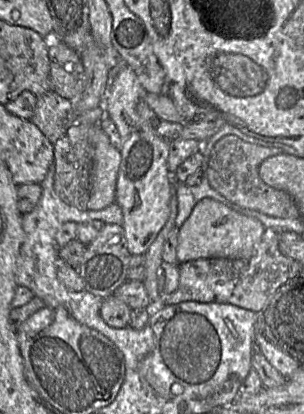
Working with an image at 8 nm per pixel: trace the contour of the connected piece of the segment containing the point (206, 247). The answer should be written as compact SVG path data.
M204 198L178 229L177 262L206 258L247 259L254 253L265 227L255 218L240 214L224 204Z

